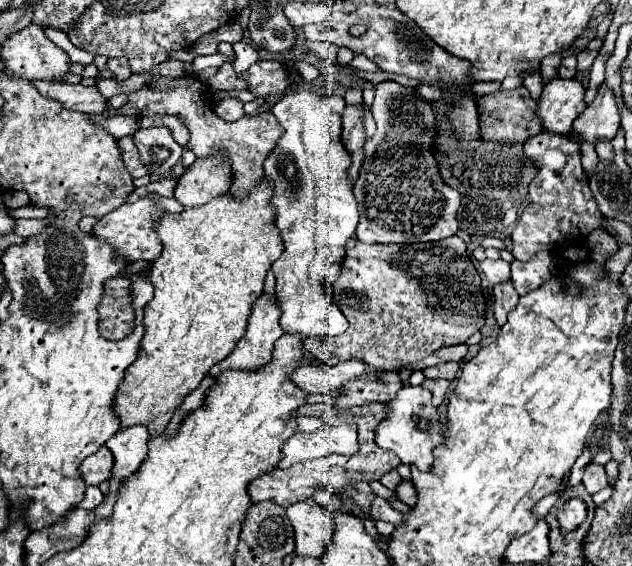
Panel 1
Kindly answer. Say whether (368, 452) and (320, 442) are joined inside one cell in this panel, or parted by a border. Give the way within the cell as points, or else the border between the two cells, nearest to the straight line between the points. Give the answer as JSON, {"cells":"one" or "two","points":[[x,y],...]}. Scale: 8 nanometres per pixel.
{"cells":"two","points":[[279,467],[288,469],[294,464],[323,458],[330,454],[352,457],[358,451]]}

